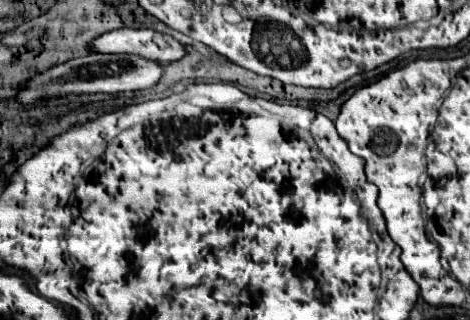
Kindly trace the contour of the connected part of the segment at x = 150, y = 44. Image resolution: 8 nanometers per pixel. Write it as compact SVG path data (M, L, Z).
M113 30L105 32L105 36L97 36L93 44L89 44L89 52L95 54L135 54L147 60L157 62L175 62L185 56L183 46L173 40L169 34L159 34L155 30Z

